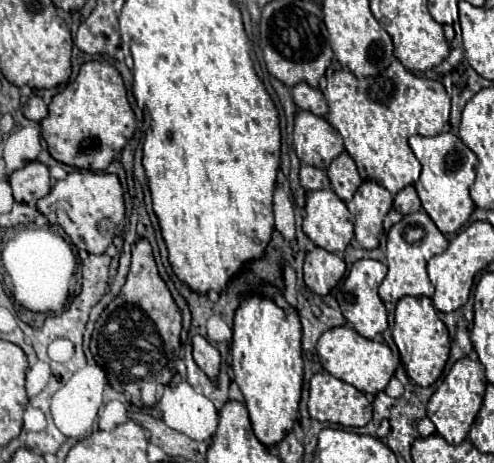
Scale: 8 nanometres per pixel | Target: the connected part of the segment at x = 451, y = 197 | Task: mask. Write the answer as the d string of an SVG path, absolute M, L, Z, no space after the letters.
M440 133L434 137L412 135L408 143L422 165L422 173L416 189L422 207L426 209L426 213L432 217L432 221L444 235L456 233L468 221L474 209L474 201L470 199L470 187L476 177L478 157L452 133Z

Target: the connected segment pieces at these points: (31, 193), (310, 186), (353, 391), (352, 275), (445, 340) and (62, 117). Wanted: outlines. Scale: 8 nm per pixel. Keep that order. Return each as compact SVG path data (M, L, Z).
M32 161L26 167L14 171L8 177L8 183L10 183L10 187L14 191L14 199L18 203L36 203L52 187L48 167L40 161Z
M302 163L302 167L300 167L300 185L306 191L318 191L318 189L328 189L330 179L328 179L324 169L318 169L318 167Z
M322 371L310 379L310 417L342 427L364 427L372 419L372 405L362 391Z
M360 259L352 265L350 273L346 275L340 291L336 293L336 301L344 313L344 317L348 319L348 323L362 335L372 339L374 335L382 333L388 327L386 321L386 309L382 299L378 297L378 287L382 283L382 279L386 277L386 265L374 259Z
M402 297L396 305L392 337L399 351L400 360L408 377L420 387L430 387L440 375L450 355L450 335L438 317L430 297Z
M102 61L84 63L78 77L52 97L48 117L40 121L40 127L48 151L56 161L76 169L104 171L132 139L136 129L134 111L116 67Z

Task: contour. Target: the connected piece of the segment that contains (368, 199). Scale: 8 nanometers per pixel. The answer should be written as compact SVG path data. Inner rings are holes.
M364 181L348 203L348 209L354 215L356 241L364 249L376 249L384 233L384 217L392 209L392 195L376 181Z

